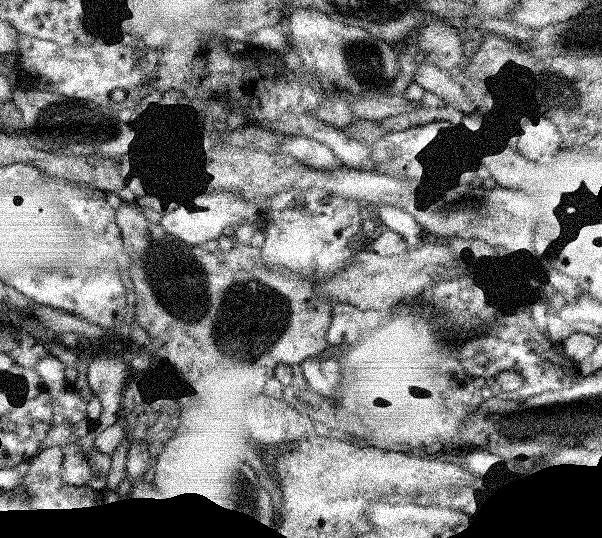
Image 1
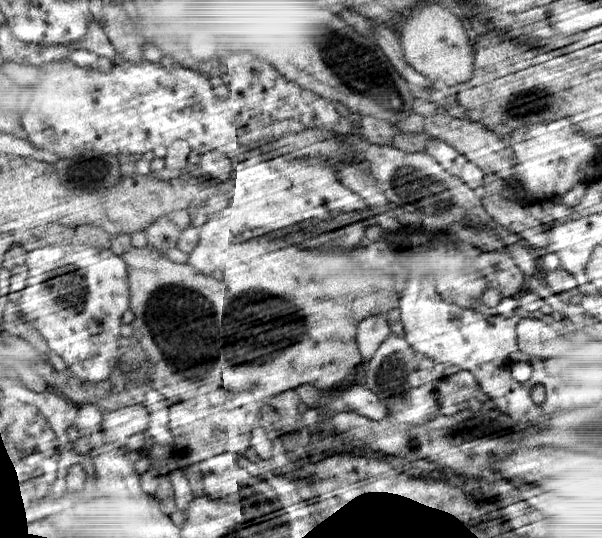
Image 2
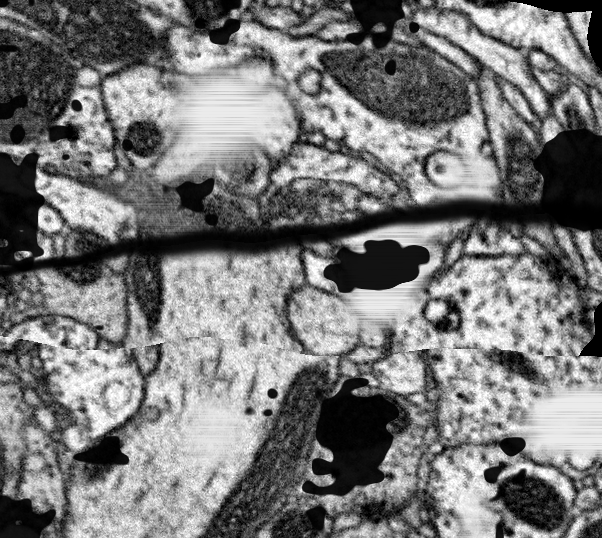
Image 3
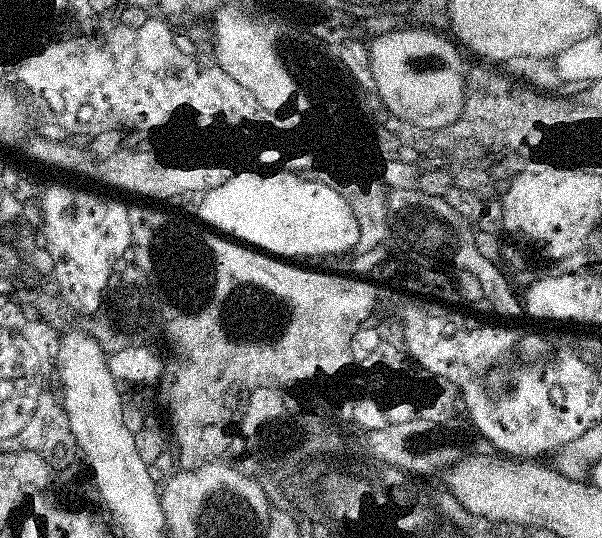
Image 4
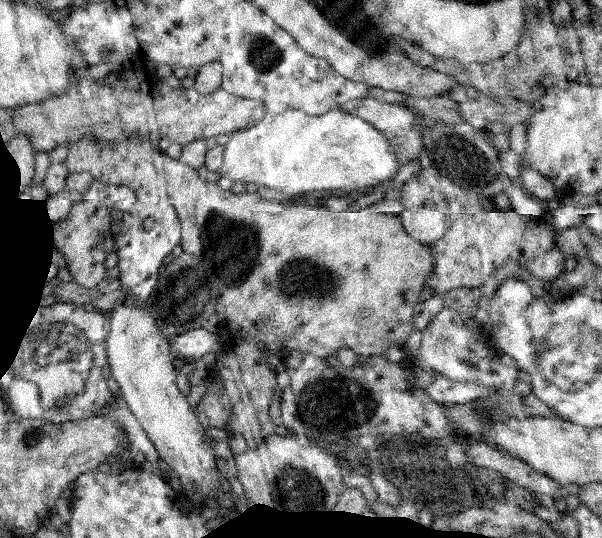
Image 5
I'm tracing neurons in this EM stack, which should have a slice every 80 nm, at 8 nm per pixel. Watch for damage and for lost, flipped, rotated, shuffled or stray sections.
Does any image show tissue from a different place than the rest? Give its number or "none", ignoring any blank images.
3

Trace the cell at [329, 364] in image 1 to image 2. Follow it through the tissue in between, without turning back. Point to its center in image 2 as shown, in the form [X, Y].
[366, 404]

